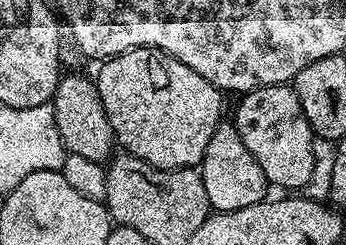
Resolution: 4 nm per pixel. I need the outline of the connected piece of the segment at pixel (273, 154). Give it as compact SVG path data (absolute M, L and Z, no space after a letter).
M292 86L260 87L244 92L237 103L235 126L243 145L251 149L251 157L259 161L266 184L277 187L304 189L311 181L311 169L315 169L315 138L309 118L305 115L305 104Z

